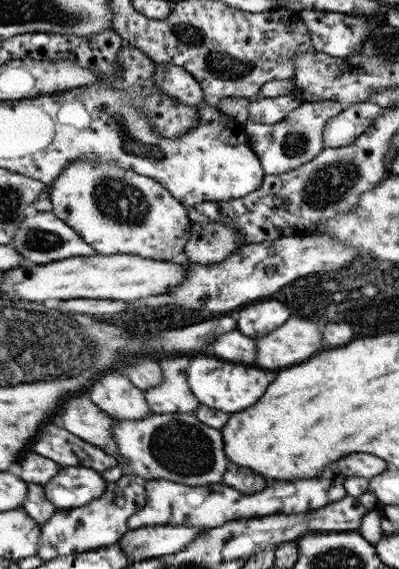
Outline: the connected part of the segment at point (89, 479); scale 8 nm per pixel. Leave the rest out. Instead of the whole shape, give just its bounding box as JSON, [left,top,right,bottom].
[43,466,108,509]

